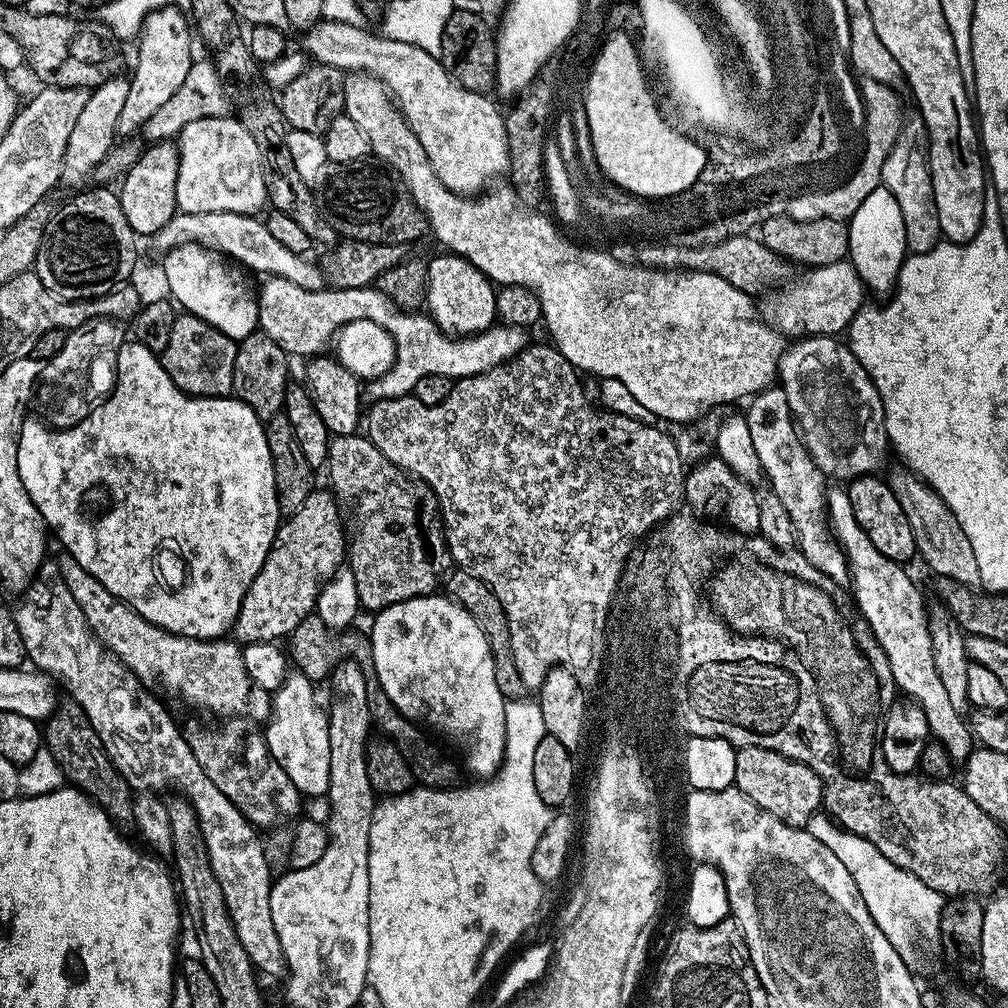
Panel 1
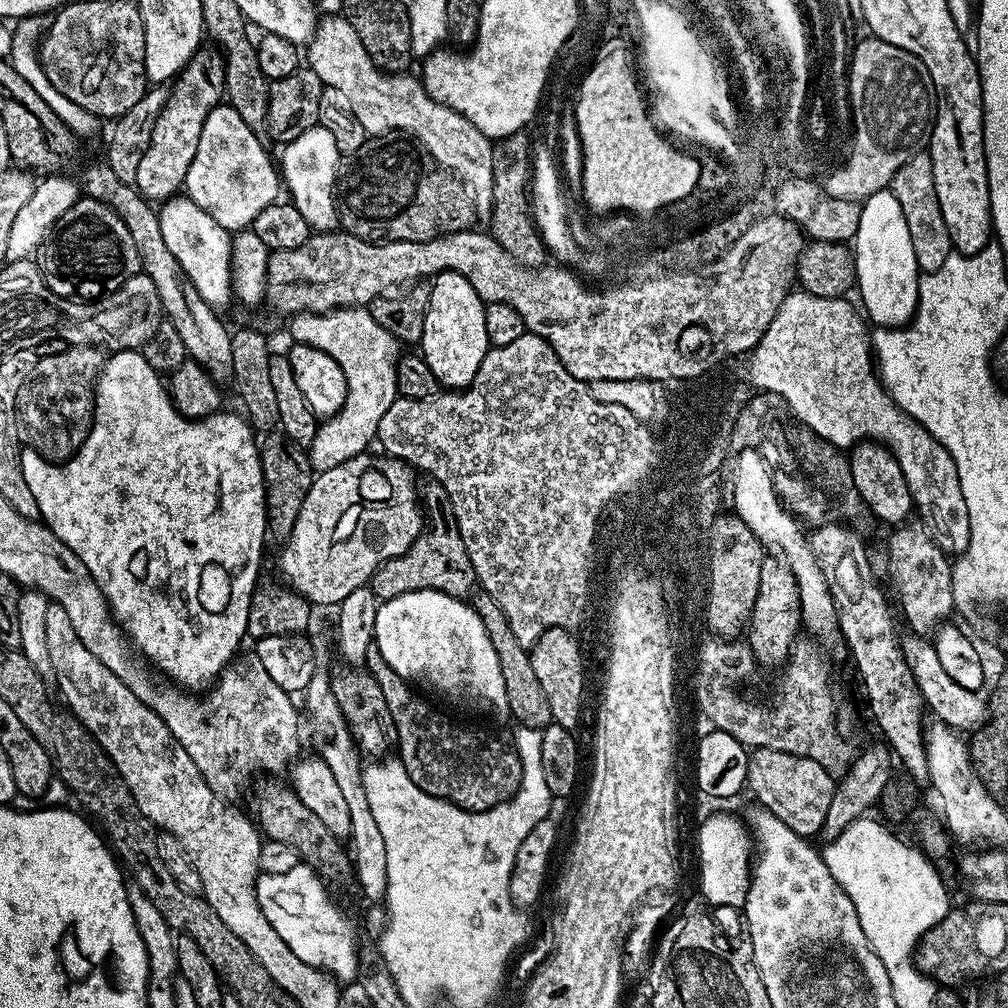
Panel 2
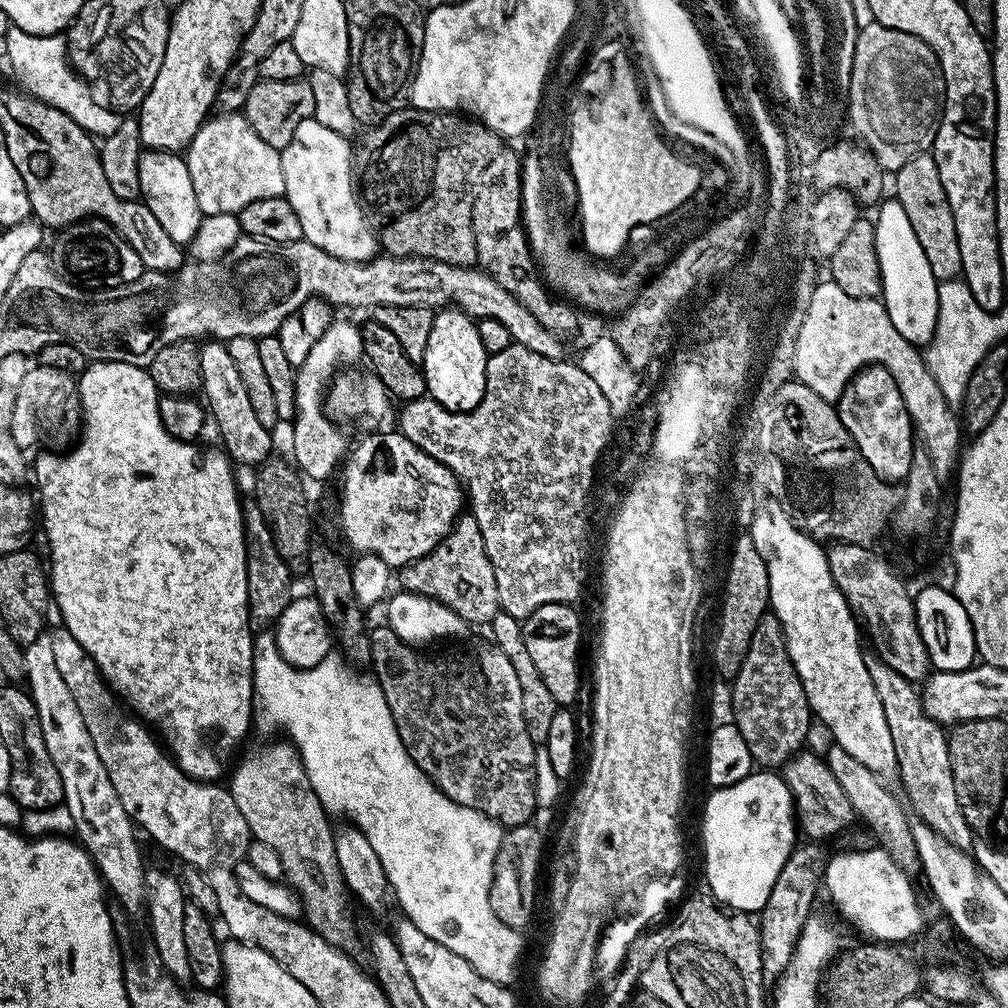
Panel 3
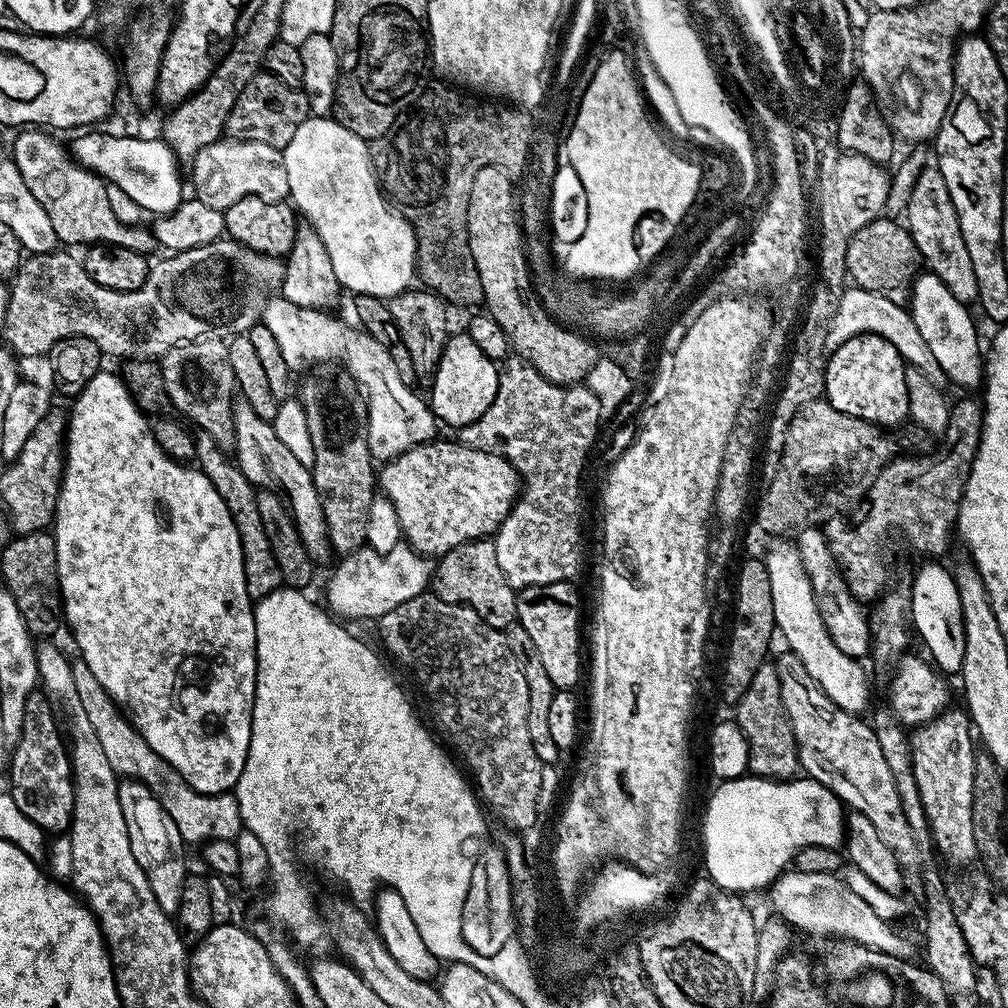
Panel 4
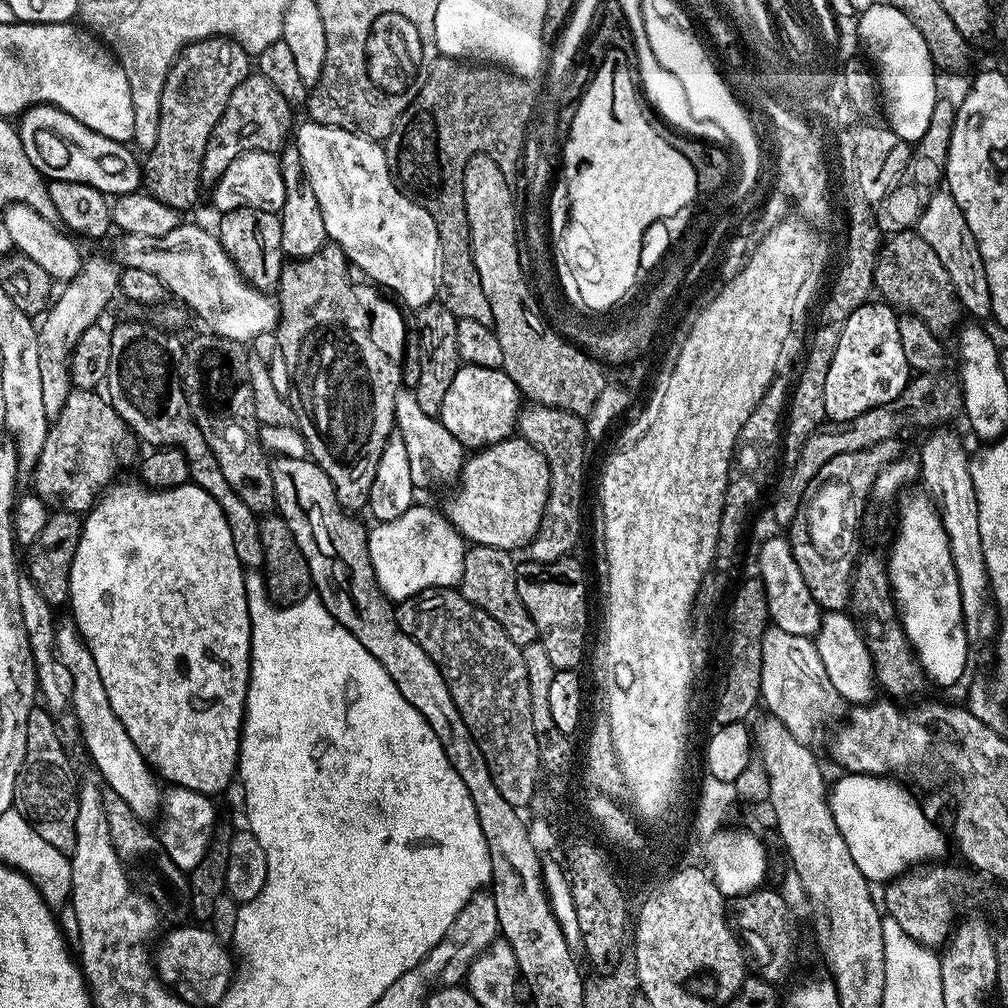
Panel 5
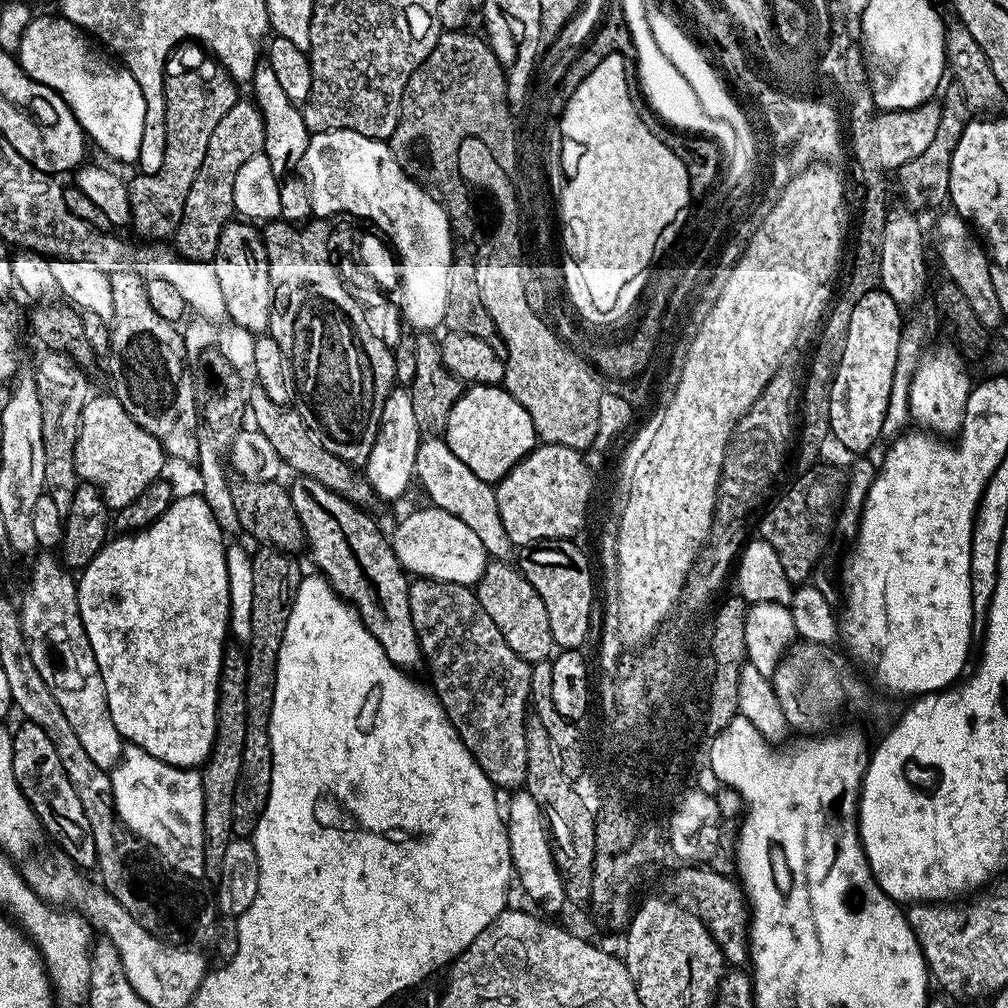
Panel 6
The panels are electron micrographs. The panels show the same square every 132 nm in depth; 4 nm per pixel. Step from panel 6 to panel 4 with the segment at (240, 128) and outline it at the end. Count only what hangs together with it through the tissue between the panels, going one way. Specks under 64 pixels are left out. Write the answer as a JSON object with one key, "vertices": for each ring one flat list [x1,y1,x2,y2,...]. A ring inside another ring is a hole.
{"vertices":[[261,71,244,87,238,102,234,102,224,130,231,139,262,142,283,150,309,115,308,99,303,90,286,86,286,82,278,82,269,72]]}

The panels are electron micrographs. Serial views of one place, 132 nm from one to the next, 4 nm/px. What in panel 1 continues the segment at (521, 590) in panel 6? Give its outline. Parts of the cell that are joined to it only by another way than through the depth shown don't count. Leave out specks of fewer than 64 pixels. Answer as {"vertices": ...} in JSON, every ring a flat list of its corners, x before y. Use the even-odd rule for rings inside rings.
{"vertices":[[367,435,332,436,328,446,326,473,331,491,341,505,348,504,346,516,346,564,354,574,358,586,358,602,365,613,375,614,398,602,430,596,445,583,453,567,448,543,444,541,444,526,440,518,440,504,434,490,423,480,409,477,397,464,390,462]]}

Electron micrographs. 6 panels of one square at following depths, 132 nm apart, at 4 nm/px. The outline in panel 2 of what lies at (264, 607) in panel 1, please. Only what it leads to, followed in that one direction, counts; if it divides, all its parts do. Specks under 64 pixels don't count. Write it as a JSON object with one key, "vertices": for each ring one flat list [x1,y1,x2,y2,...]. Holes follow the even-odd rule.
{"vertices":[[371,451,364,452,360,456,350,458,346,462,342,462,342,466,334,466,334,470,326,470,319,473,313,479,310,490,306,494,306,502,302,502,302,510,298,510,298,522,294,522,294,530,288,535,287,540,283,541,280,552,280,572,284,575,283,583,291,588,297,596,304,597,309,605,316,604,332,604,338,606,343,602,348,594,365,587,371,581,372,575,378,570,378,566,382,566,387,560,393,560,395,556,402,555,409,546,416,541,420,529,424,527,424,514,422,511,422,500,418,495,418,484,416,488,416,480,413,469,404,461,396,459,394,456,387,454,379,454,380,456,372,456]]}

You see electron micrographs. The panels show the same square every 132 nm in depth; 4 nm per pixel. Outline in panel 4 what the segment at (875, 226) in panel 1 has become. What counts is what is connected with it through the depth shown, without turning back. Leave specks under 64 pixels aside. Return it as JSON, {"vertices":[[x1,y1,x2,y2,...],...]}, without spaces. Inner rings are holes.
{"vertices":[[924,270,912,281,910,311,914,326,918,326,918,334,926,338,926,346,930,346,930,354,934,354,945,377,949,381,952,379,960,388,979,389,984,378,985,357,982,348,980,352,980,336,976,333,976,324,968,313,969,305,958,302,958,298,946,290,946,286,935,274]]}

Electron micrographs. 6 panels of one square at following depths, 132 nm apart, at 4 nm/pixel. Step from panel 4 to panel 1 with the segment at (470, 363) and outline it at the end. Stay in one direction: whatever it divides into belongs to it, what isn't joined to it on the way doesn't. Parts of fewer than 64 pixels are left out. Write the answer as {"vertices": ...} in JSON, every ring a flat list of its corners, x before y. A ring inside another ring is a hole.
{"vertices":[[465,256,431,257,428,260,427,315,445,334,453,338,474,336,497,323,496,288,482,270,478,270]]}

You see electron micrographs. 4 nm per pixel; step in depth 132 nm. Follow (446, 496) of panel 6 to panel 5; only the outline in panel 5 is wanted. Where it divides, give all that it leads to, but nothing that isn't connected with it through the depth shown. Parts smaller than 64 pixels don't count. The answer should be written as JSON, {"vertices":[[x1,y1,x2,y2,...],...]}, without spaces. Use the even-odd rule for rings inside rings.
{"vertices":[[401,390,396,395,396,428,406,442,407,457,410,460,410,475,417,489,428,488,431,484,448,484,457,479,466,459,464,445,442,426,439,418,426,414,419,408,411,391]]}

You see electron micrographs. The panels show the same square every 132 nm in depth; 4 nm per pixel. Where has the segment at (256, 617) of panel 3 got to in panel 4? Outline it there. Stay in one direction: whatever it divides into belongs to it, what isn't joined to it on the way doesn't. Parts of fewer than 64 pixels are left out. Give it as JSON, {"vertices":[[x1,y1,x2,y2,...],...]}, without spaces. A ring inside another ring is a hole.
{"vertices":[[200,432,196,436,195,463,201,472,210,478,214,490,226,502,226,510,234,518,234,526,238,530,238,538,242,542,242,558,244,559,244,573,246,574,246,586,248,587,248,599,255,602,262,599,266,594,273,592,275,588,284,584,282,570,278,570,278,558,274,558,274,550,270,546,270,538,266,538,266,530,262,527,262,518,258,514,258,491,242,474,242,470,236,467,230,459,229,453,210,438,210,434]]}

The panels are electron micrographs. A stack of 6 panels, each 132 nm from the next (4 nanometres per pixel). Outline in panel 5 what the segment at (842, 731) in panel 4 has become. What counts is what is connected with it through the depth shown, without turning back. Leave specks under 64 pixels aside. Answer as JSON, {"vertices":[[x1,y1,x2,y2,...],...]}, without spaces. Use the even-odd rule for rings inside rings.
{"vertices":[[770,626,764,631,764,637,762,638,762,686,760,687,760,694,762,697,763,707,768,707,767,711,774,717,778,718,782,722,782,726,786,726,786,730,790,730,790,734,794,734,794,738,798,738,798,742,807,744,809,746,817,746,816,744,825,743,826,734,824,731,827,730,828,724,832,724,836,719,843,717,846,712,846,701,839,696,834,690,834,686,830,686,830,678,826,675,826,669,822,666,822,658,818,658,818,650,816,649,815,643,807,636,799,636,798,634,789,634,786,630,781,628]]}

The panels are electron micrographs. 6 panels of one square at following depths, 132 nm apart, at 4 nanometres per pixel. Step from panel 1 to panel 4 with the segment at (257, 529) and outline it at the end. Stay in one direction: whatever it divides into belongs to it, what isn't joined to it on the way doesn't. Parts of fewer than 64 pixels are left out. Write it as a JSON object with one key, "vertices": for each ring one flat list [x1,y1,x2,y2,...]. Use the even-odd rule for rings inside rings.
{"vertices":[[107,370,98,371,79,395,71,401,72,413,66,416,66,451,64,453,64,474,60,478,60,493,54,517,54,535,58,550,58,578,62,616,72,627,76,639,79,659,90,666,94,678,102,682,102,690,110,694,115,704,120,705,129,724,146,738,150,750,158,754,194,790,202,794,232,792,246,766,246,754,250,750,252,733,252,711,256,697,256,614,253,601,248,599,242,542,234,526,226,502,214,490,210,478,199,467,174,460,166,455,154,442,149,417,140,411,127,384,119,375]]}

